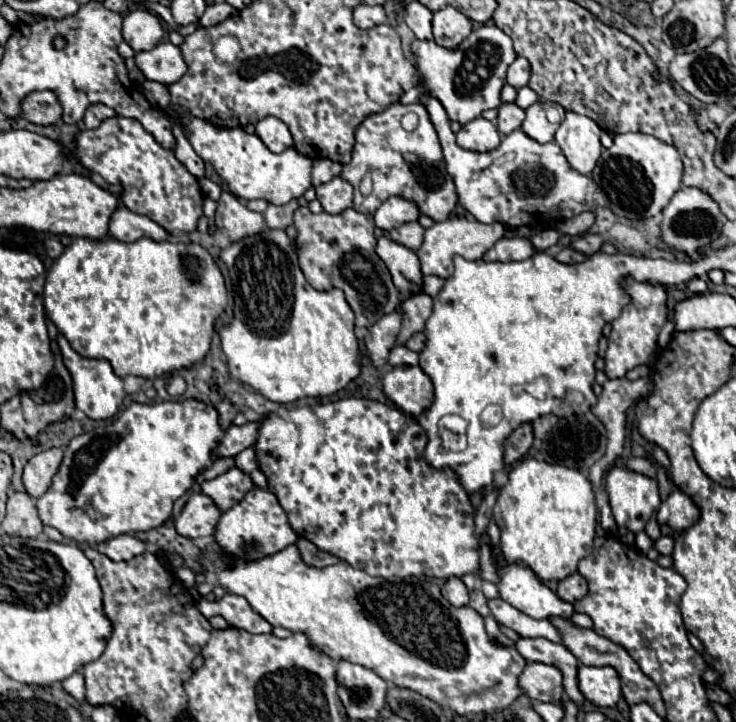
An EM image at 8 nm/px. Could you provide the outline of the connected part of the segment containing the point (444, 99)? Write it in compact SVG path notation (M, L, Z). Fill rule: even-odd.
M495 25L477 27L457 49L445 49L435 41L411 41L411 57L423 75L423 83L411 91L407 91L399 101L401 103L417 103L425 95L431 95L441 101L451 121L467 125L469 121L483 115L487 109L495 109L501 105L501 89L505 85L507 67L515 61L515 51L511 37L505 35Z

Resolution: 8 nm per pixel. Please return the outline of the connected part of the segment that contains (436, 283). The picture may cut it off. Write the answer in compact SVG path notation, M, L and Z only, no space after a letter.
M427 275L427 277L423 279L423 291L429 293L431 297L437 297L437 293L441 293L441 285L443 285L443 283L445 283L445 281L443 281L441 277Z

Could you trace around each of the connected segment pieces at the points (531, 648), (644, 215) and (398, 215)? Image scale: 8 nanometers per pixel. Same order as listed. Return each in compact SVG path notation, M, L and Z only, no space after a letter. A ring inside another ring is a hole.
M519 637L515 647L527 661L539 661L557 667L563 673L563 687L569 699L573 699L575 703L585 701L577 687L577 659L565 645L553 643L545 637Z
M623 133L615 135L613 147L603 151L591 177L605 191L609 209L613 213L629 219L651 219L659 215L679 191L683 163L673 145L645 133Z
M391 197L375 211L373 217L375 217L375 225L379 229L391 231L395 227L401 227L403 223L417 221L419 215L421 213L419 213L415 203L411 203L407 199L401 199L401 197Z

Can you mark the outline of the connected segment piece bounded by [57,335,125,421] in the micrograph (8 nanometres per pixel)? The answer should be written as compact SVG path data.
M59 335L57 343L59 343L61 353L63 353L63 363L71 371L71 377L73 377L73 391L75 391L75 403L77 403L77 407L89 419L95 419L95 421L111 419L119 411L119 405L123 403L123 397L125 397L123 379L113 373L109 361L81 357L77 351L71 349L71 345L67 343L67 339L63 335Z

